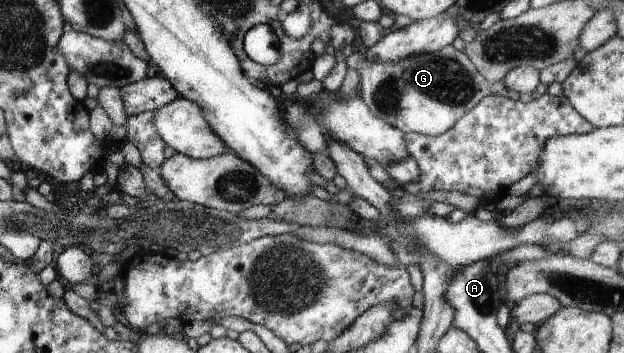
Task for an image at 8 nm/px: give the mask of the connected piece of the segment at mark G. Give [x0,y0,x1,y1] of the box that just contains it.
[346,45,506,137]

